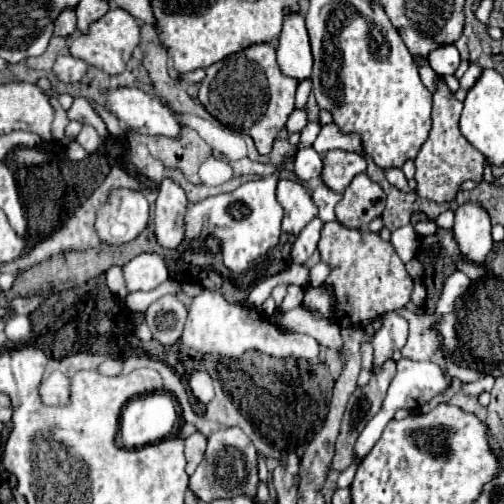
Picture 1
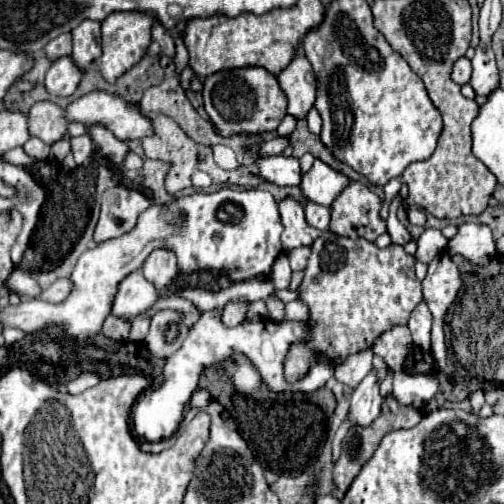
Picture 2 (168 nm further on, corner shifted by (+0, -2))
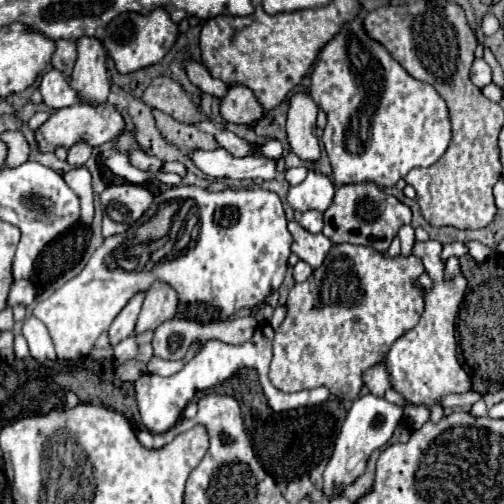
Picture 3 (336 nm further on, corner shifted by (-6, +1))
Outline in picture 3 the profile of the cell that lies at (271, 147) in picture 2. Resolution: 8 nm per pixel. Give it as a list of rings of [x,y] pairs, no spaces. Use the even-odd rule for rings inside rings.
[[[222,130],[222,132],[216,132],[214,134],[216,142],[226,150],[230,152],[232,156],[248,156],[252,152],[252,146],[244,140],[244,138],[238,138],[236,134],[228,132],[228,130]]]

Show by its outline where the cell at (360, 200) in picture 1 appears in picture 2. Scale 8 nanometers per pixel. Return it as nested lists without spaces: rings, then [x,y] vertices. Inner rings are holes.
[[[352,181],[332,203],[330,231],[350,239],[364,237],[374,241],[386,233],[386,223],[380,219],[382,199],[372,193],[364,183]]]

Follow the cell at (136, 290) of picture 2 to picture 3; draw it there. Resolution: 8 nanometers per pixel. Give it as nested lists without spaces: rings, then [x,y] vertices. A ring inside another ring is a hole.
[[[136,294],[136,296],[126,304],[126,308],[116,316],[116,320],[112,322],[112,326],[110,326],[110,330],[108,330],[110,346],[116,346],[120,340],[124,340],[124,338],[128,338],[130,334],[134,334],[134,324],[136,324],[136,318],[138,318],[138,314],[140,314],[142,300],[144,300],[144,294]]]

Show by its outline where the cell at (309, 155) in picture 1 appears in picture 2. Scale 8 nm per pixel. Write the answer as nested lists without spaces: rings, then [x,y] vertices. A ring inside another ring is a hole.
[[[274,155],[274,157],[264,157],[258,161],[258,171],[260,177],[264,177],[270,183],[276,183],[280,187],[286,185],[300,185],[302,181],[302,169],[300,161],[296,157],[284,157],[284,155]]]

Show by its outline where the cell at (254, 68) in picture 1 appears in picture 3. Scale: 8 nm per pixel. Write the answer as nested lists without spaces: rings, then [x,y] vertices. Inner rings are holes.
[[[232,86],[228,90],[228,94],[222,98],[220,112],[222,118],[232,124],[248,124],[262,118],[262,108],[258,100],[252,96],[252,90],[244,86]]]

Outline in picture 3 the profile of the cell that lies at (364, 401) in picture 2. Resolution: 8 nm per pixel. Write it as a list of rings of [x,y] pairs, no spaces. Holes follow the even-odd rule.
[[[366,394],[366,396],[360,396],[358,400],[354,400],[354,404],[352,404],[352,408],[350,408],[350,412],[344,420],[344,426],[340,430],[340,436],[336,438],[330,462],[324,470],[322,494],[328,500],[334,500],[334,498],[342,496],[344,488],[350,486],[352,482],[356,482],[364,474],[372,452],[388,444],[388,440],[392,438],[396,426],[400,426],[402,418],[404,418],[402,414],[404,414],[402,406],[390,404],[388,400],[378,398],[374,394]]]

